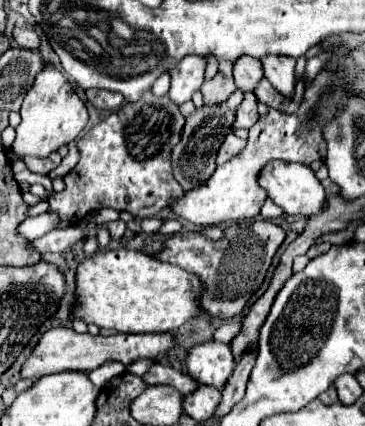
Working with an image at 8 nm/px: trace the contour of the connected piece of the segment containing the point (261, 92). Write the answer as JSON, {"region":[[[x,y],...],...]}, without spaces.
{"region":[[[262,78],[254,90],[258,102],[262,102],[270,108],[276,108],[276,110],[284,110],[284,112],[296,112],[296,108],[300,106],[300,100],[302,100],[302,92],[304,92],[304,82],[298,80],[294,86],[292,98],[284,98],[284,94],[276,94],[276,90],[268,82],[268,78]]]}

